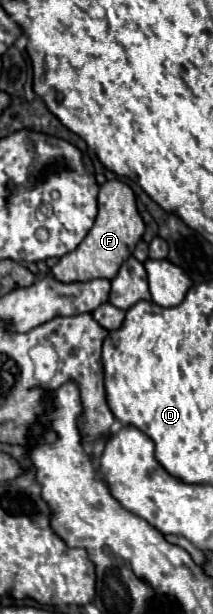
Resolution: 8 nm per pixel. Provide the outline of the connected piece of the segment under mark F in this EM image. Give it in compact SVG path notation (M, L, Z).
M119 179L107 181L99 189L99 215L95 219L95 225L89 229L87 237L79 243L79 247L75 251L63 255L51 271L63 283L91 281L91 279L99 279L99 277L113 279L117 275L119 267L123 265L123 261L127 261L131 257L143 231L145 231L145 225L137 211L135 195L133 195L131 187Z

